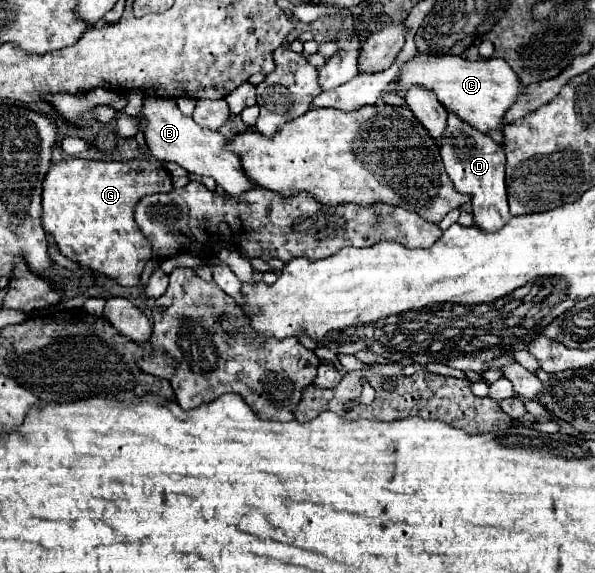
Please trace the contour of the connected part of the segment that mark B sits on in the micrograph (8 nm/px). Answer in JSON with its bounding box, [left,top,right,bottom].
[136,97,254,195]

